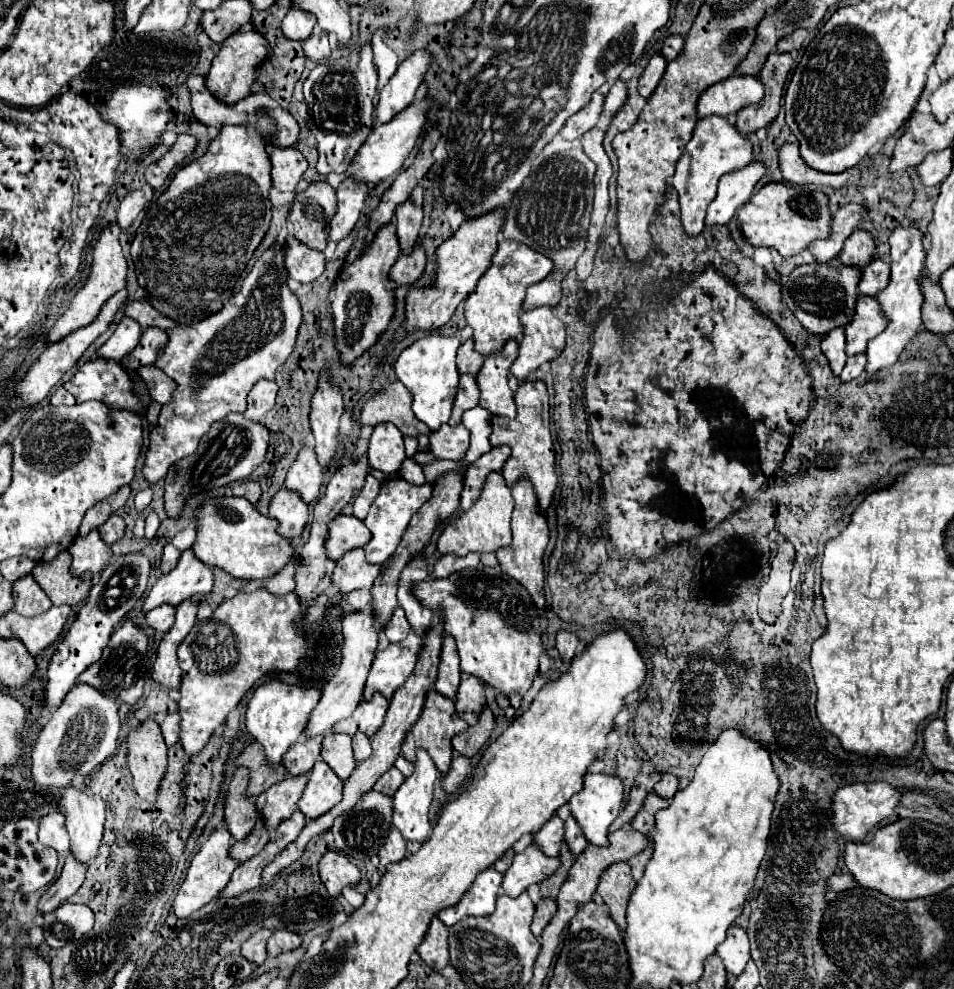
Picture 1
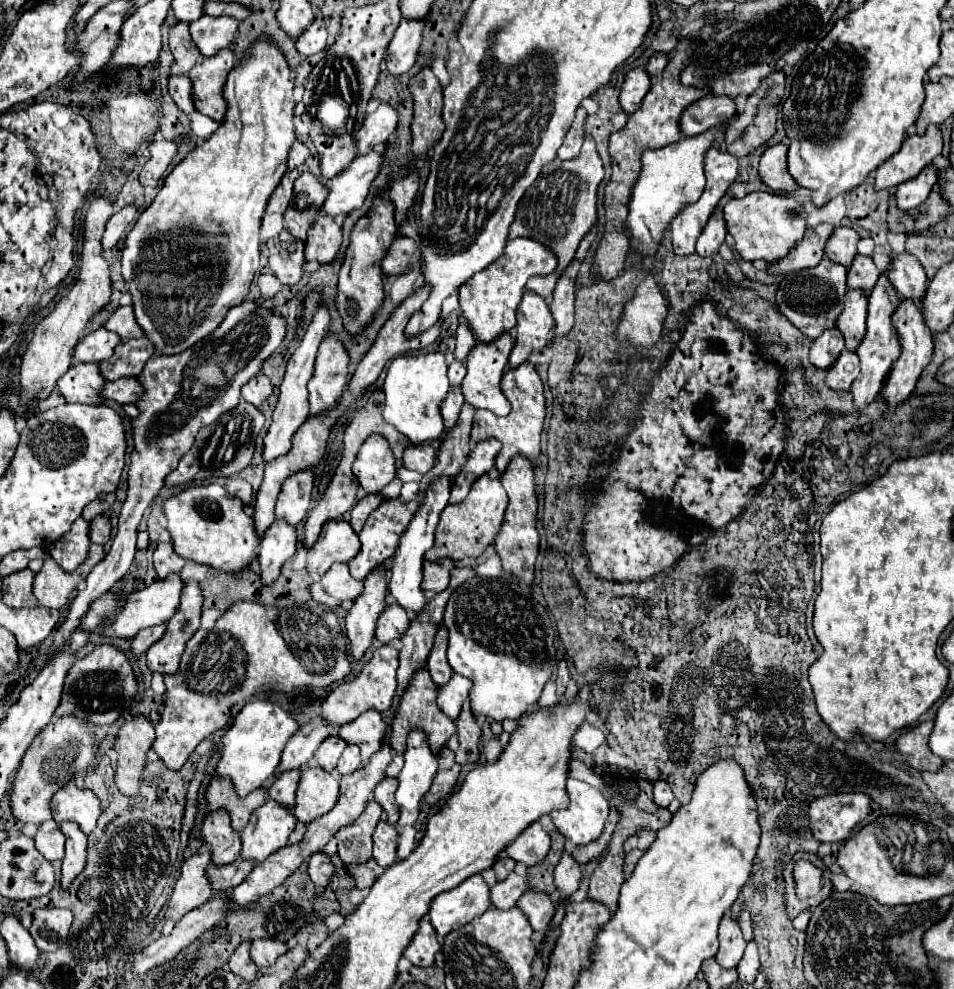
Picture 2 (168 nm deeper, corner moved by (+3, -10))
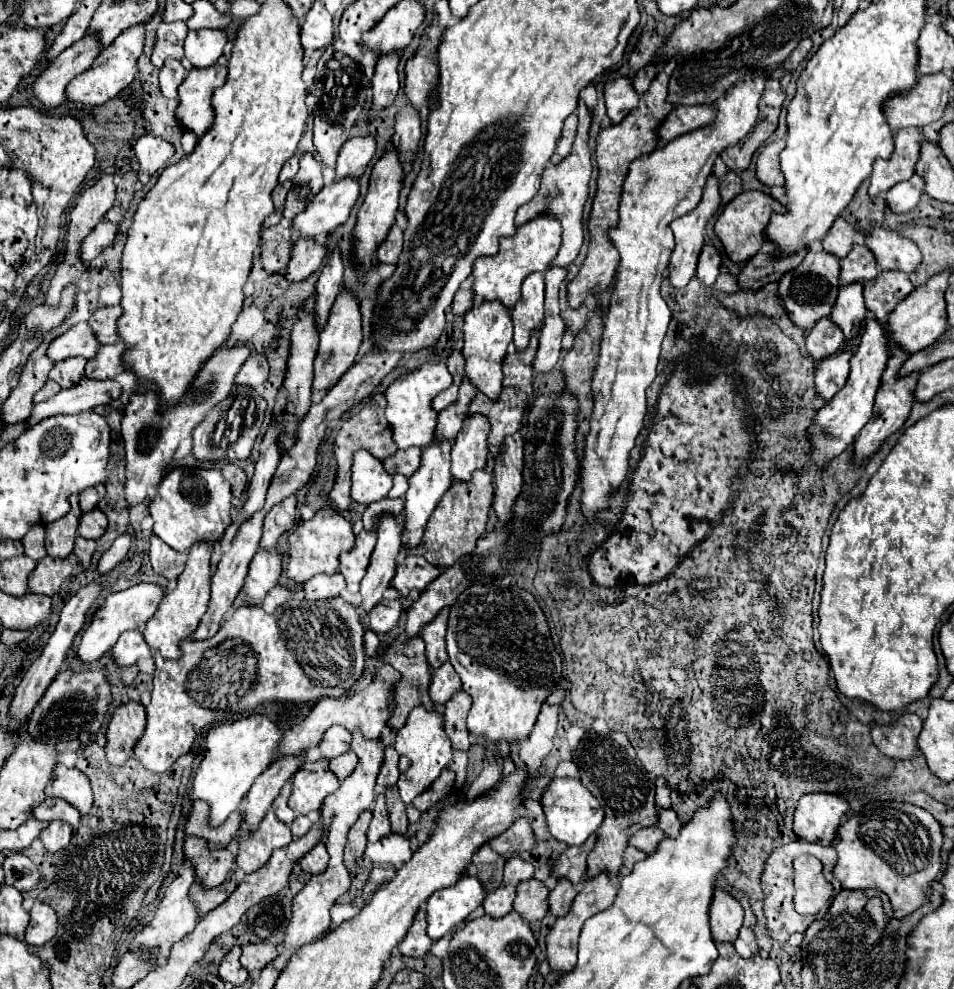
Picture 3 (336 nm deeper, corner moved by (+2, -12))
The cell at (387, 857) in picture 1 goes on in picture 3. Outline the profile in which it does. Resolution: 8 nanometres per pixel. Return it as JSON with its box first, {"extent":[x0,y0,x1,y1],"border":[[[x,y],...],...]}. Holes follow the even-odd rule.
{"extent":[367,796,391,842],"border":[[[377,796],[375,808],[373,808],[373,822],[371,822],[367,836],[369,836],[369,842],[377,842],[389,834],[391,834],[391,828],[389,828],[389,814],[385,808],[385,798]]]}

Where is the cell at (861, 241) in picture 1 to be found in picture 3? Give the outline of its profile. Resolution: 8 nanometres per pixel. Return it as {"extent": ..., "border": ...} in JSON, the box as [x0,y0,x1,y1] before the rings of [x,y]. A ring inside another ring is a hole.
{"extent":[823,218,855,260],"border":[[[837,218],[827,236],[823,238],[823,250],[843,260],[853,248],[853,236],[855,236],[853,224],[849,224],[843,218]]]}

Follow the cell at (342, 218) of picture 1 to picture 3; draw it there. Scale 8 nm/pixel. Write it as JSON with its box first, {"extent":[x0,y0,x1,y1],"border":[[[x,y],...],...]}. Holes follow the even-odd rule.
{"extent":[287,236,327,280],"border":[[[299,236],[293,242],[293,252],[291,252],[291,264],[287,266],[287,280],[303,280],[317,272],[323,266],[323,260],[327,258],[327,248],[319,244],[315,238],[303,238]]]}

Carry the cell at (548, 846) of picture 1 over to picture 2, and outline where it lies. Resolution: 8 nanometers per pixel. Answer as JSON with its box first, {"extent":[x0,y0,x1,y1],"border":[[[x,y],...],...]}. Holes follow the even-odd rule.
{"extent":[506,822,550,866],"border":[[[532,822],[516,840],[506,846],[506,854],[524,866],[534,866],[544,860],[550,850],[550,836],[540,828],[538,822]]]}

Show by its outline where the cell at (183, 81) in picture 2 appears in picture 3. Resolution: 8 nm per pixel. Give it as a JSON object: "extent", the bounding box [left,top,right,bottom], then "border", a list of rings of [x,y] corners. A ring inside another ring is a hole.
{"extent":[159,60,187,100],"border":[[[167,60],[167,64],[163,66],[163,70],[159,72],[159,80],[161,80],[161,94],[173,100],[179,100],[177,88],[181,86],[181,82],[185,80],[187,70],[181,66],[179,60]]]}

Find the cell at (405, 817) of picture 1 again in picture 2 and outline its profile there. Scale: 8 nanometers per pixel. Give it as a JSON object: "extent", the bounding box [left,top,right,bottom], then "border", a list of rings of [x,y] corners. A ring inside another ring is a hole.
{"extent":[396,728,438,826],"border":[[[414,728],[408,732],[406,752],[404,752],[404,768],[398,774],[398,790],[396,802],[400,808],[398,826],[414,826],[420,814],[422,796],[428,792],[432,778],[438,770],[438,756],[432,752],[426,732],[422,728]]]}

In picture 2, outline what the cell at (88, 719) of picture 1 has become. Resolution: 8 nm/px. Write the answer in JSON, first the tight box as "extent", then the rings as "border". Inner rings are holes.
{"extent":[10,716,96,826],"border":[[[74,716],[54,718],[42,728],[38,738],[34,738],[30,748],[26,750],[12,784],[10,808],[16,820],[38,826],[52,818],[50,798],[54,796],[54,792],[60,790],[68,780],[72,780],[74,774],[84,772],[88,766],[92,766],[96,760],[92,728],[94,726],[78,722],[78,718]]]}

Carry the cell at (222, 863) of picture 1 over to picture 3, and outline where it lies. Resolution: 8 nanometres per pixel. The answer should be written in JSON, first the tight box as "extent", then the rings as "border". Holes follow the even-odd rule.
{"extent":[131,868,199,954],"border":[[[193,868],[183,870],[183,872],[171,882],[171,886],[167,888],[163,900],[157,904],[155,918],[153,918],[151,924],[147,924],[147,926],[135,936],[135,940],[131,942],[131,950],[133,950],[133,952],[137,952],[139,946],[159,946],[163,954],[169,954],[169,948],[197,926],[197,922],[199,922],[199,910],[197,910],[195,902],[191,902],[191,898],[189,898],[189,888],[191,888],[193,882],[195,882],[195,870],[193,870]]]}

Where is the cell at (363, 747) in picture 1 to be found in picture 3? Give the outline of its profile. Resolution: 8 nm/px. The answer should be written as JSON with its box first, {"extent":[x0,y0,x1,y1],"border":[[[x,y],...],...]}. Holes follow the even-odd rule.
{"extent":[329,752,357,780],"border":[[[345,752],[343,756],[339,756],[339,758],[335,758],[335,760],[329,760],[329,768],[331,768],[331,772],[333,772],[339,780],[347,778],[347,776],[355,770],[355,764],[357,764],[355,752]]]}

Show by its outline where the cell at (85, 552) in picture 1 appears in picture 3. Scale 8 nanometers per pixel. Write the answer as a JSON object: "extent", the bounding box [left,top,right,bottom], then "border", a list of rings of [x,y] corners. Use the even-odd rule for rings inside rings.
{"extent":[45,500,81,560],"border":[[[71,500],[71,516],[63,516],[63,520],[55,520],[55,524],[47,524],[45,528],[45,548],[51,558],[65,560],[73,548],[75,538],[79,536],[79,520],[81,520],[79,500]]]}

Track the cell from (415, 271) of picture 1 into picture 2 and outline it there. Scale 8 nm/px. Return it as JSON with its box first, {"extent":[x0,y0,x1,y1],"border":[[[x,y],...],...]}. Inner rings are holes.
{"extent":[382,236,416,274],"border":[[[396,236],[390,244],[386,256],[382,258],[384,274],[402,274],[408,270],[408,262],[416,252],[416,242],[408,236]]]}

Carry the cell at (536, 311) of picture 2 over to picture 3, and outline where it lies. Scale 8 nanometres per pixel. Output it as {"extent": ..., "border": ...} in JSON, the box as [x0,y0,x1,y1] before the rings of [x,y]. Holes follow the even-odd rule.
{"extent":[511,272,545,352],"border":[[[535,272],[531,276],[527,276],[527,280],[523,282],[523,290],[521,290],[521,300],[519,304],[515,304],[515,308],[511,310],[511,318],[515,324],[515,350],[523,352],[529,344],[529,338],[535,330],[543,328],[543,320],[545,320],[545,308],[543,308],[543,274]]]}

